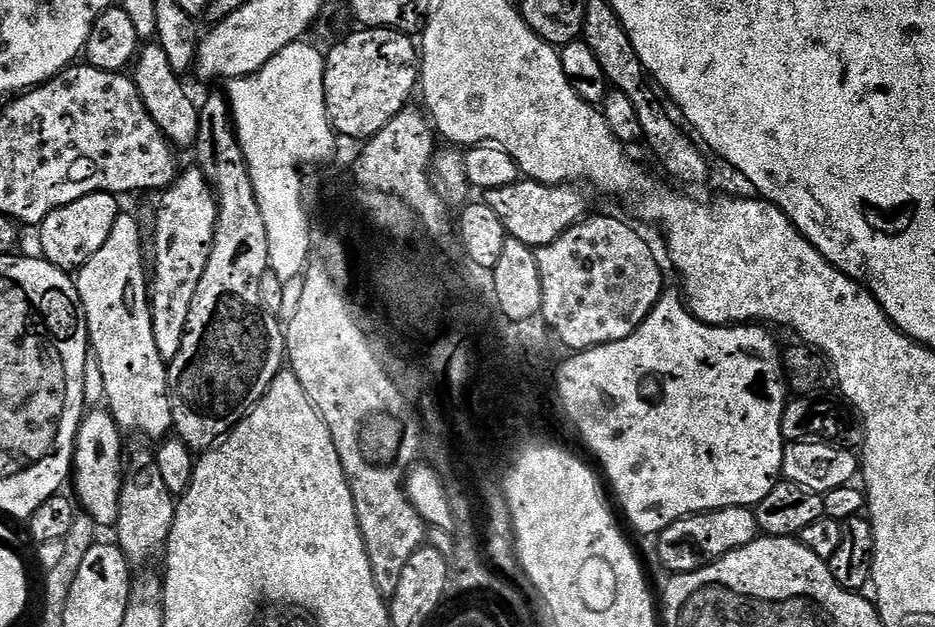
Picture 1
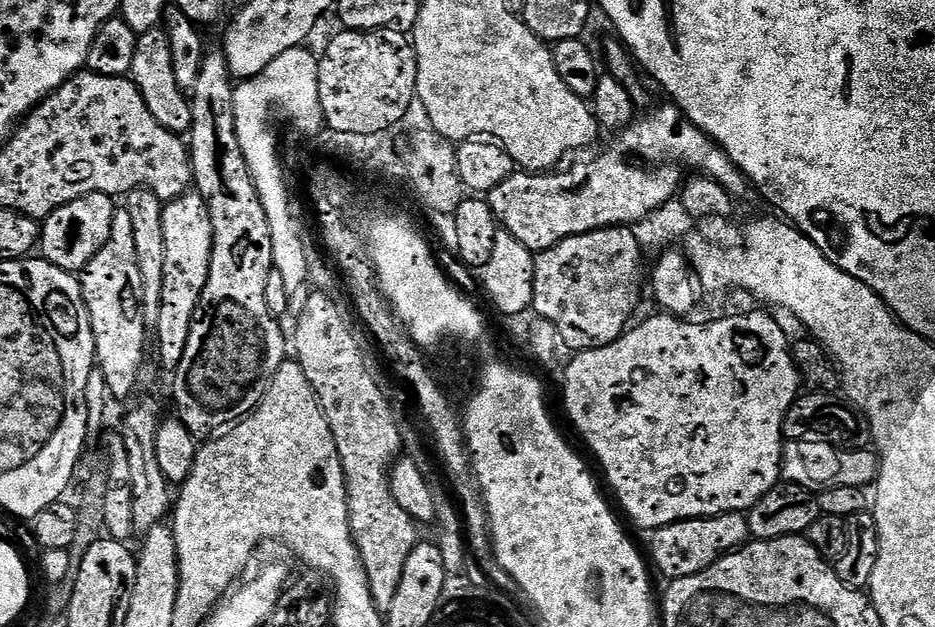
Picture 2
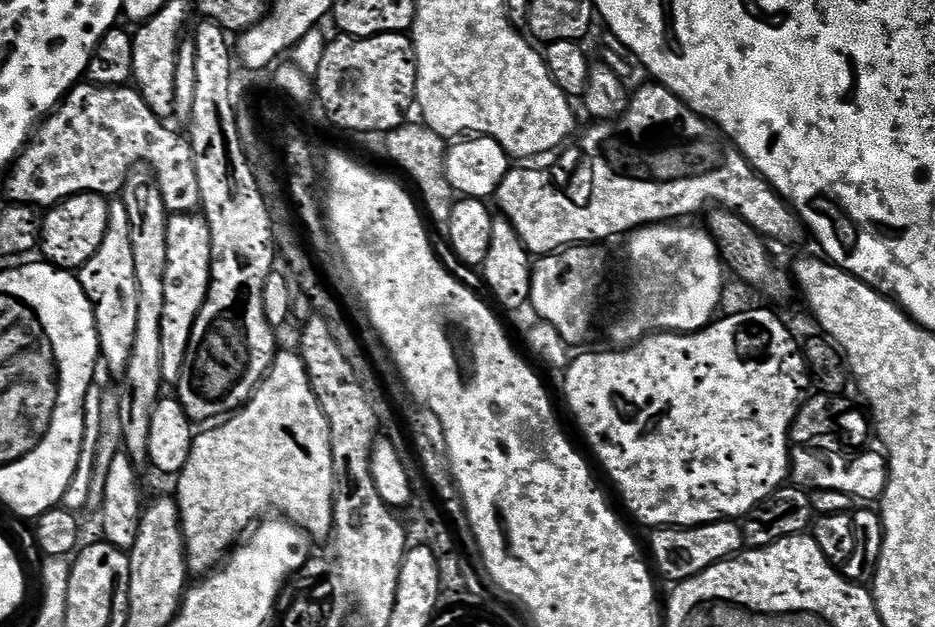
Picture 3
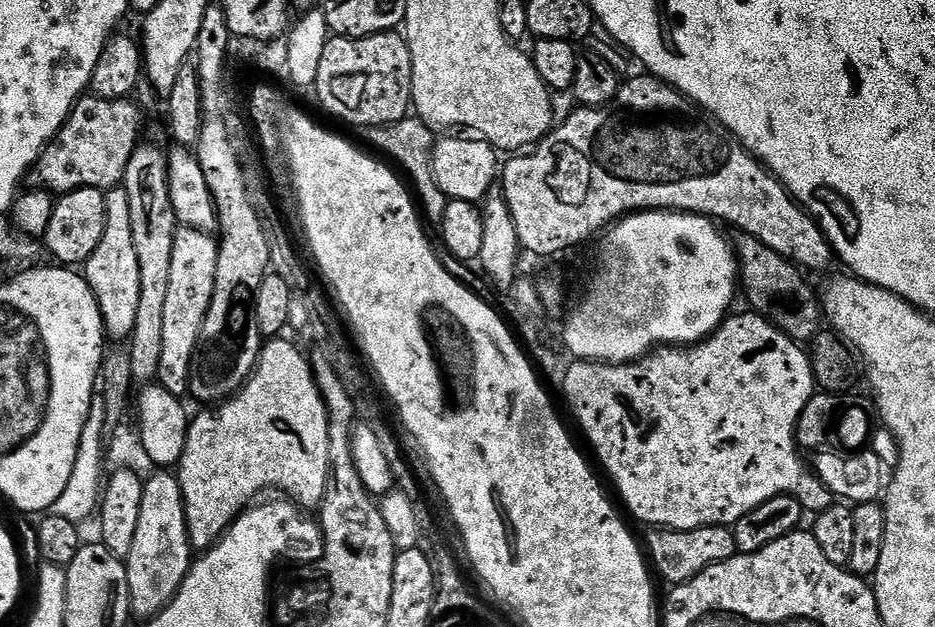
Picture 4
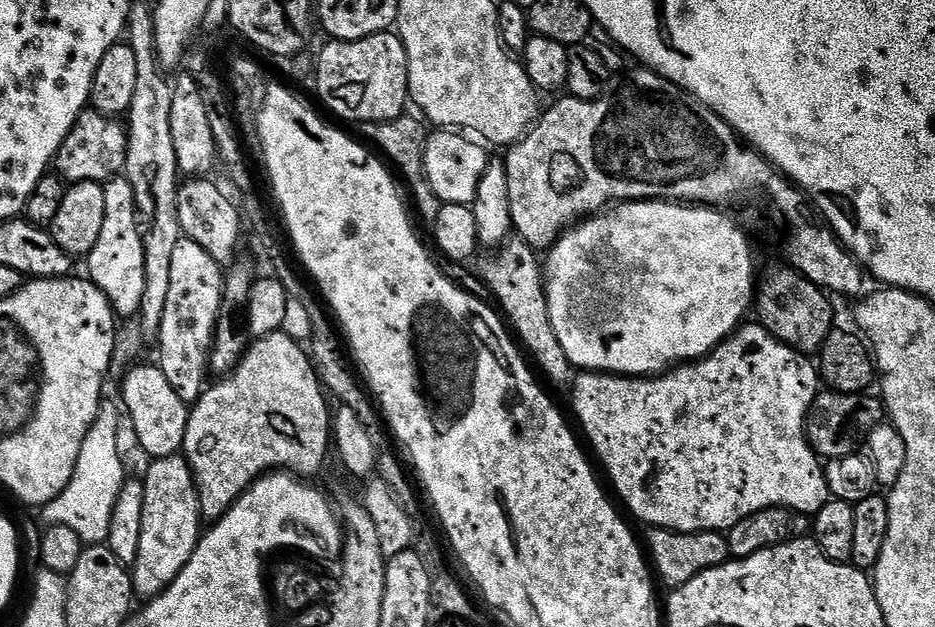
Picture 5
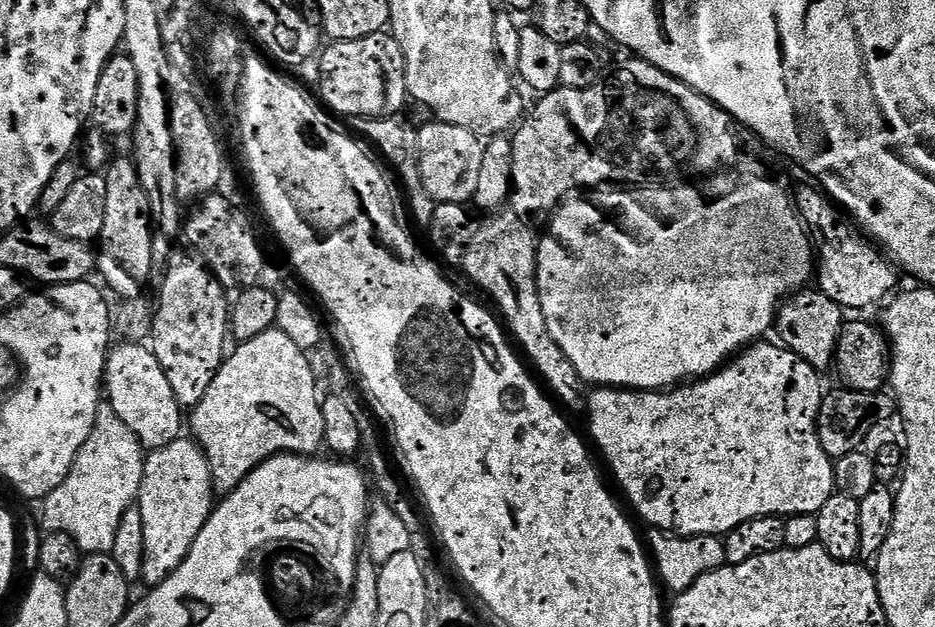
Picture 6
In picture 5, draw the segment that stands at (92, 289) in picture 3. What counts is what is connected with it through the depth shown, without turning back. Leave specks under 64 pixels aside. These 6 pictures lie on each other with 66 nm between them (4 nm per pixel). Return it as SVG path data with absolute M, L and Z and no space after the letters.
M113 176L104 184L106 194L106 218L102 222L102 234L98 246L86 258L87 275L97 284L112 304L112 310L120 318L132 318L142 306L142 290L146 290L144 273L144 251L140 233L140 215L136 213L134 186L130 186L127 176Z

